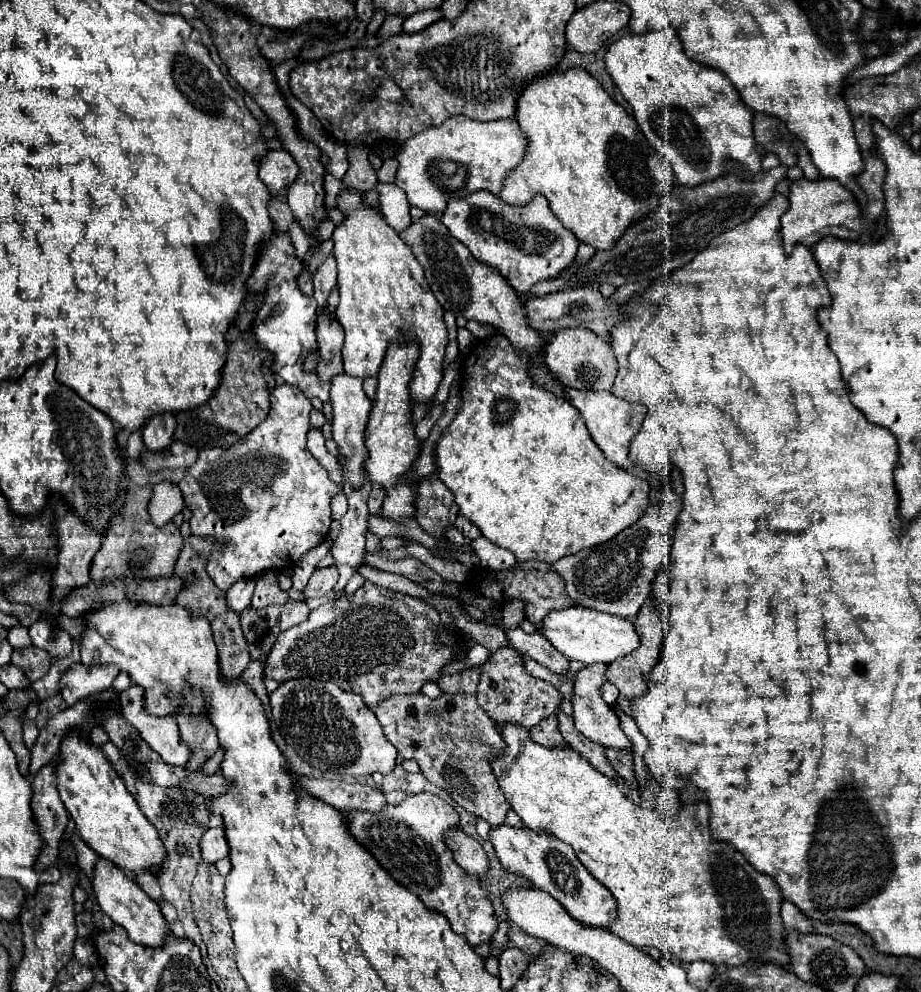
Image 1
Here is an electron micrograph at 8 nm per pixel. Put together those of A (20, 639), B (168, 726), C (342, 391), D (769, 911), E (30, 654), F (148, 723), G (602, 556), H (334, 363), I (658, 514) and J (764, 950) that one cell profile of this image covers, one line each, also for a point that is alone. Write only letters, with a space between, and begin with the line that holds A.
A
B F
C
D J
E
G I
H

